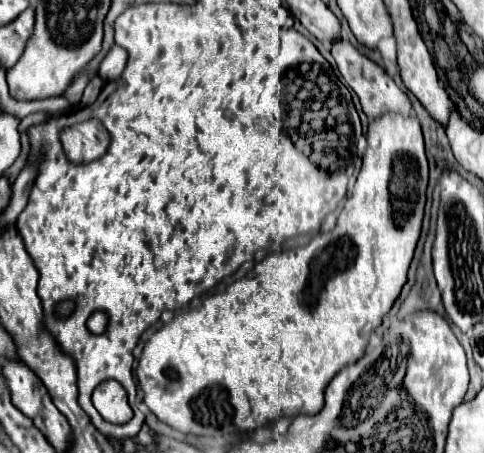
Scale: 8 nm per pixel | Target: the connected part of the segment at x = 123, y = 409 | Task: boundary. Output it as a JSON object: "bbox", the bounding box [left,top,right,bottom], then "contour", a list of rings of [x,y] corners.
{"bbox":[92,380,133,424],"contour":[[[108,380],[102,382],[94,394],[92,404],[100,412],[100,416],[110,424],[123,424],[133,417],[133,411],[126,398],[126,390],[120,382]]]}

